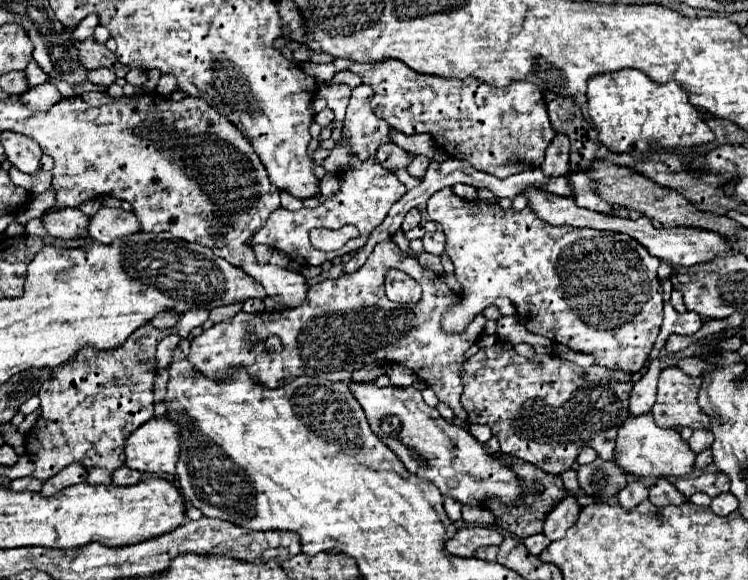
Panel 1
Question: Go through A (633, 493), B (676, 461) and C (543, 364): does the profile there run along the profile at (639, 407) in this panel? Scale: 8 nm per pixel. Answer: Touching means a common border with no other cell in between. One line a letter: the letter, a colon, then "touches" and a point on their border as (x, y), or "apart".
A: apart
B: touches (641, 414)
C: touches (629, 400)

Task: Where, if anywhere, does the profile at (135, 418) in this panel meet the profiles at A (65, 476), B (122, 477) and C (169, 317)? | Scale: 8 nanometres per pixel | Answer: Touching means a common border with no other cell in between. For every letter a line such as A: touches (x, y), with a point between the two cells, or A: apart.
A: touches (67, 466)
B: touches (113, 472)
C: touches (165, 328)

